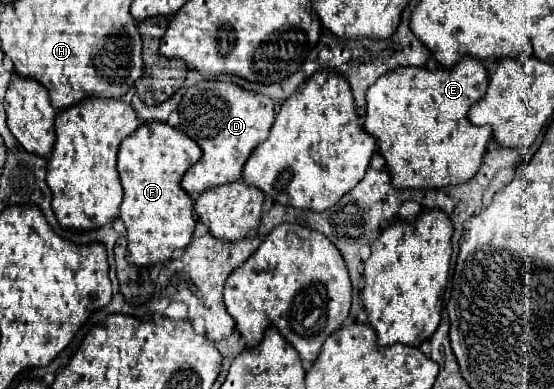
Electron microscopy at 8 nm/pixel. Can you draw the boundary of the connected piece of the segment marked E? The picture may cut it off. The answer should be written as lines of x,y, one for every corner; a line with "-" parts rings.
463,57
451,69
445,67
437,71
429,71
427,67
393,69
393,73
379,77
379,81
375,81
367,89
367,111
363,129
377,139
379,153
385,157
387,161
385,167
391,173
393,185
397,189
459,185
469,181
477,173
483,161
483,153
487,149
487,141
491,139
491,127
471,125
467,113
471,105
479,101
479,97
483,97
487,83
489,75
483,63
475,57

